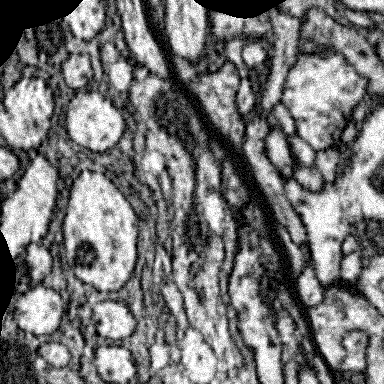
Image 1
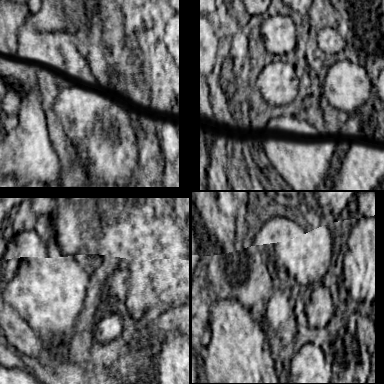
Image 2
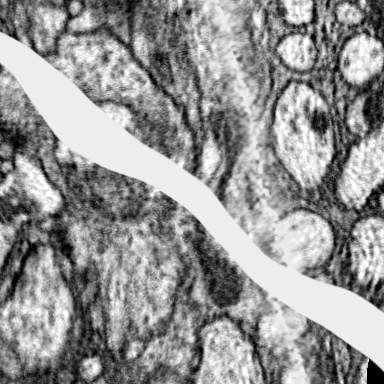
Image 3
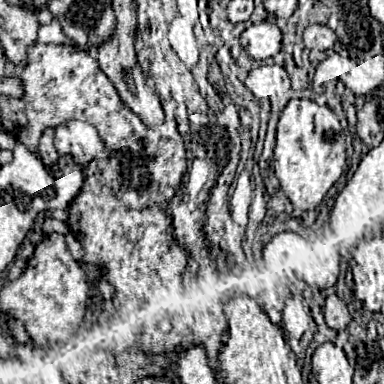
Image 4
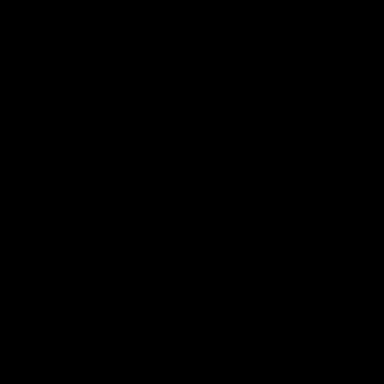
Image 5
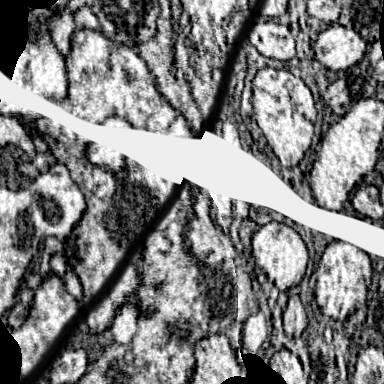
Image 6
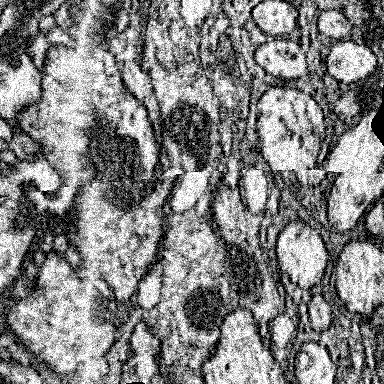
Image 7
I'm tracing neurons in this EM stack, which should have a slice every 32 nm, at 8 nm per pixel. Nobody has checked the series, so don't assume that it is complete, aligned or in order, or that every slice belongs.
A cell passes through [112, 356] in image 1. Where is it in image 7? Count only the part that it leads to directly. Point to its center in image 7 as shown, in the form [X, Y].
[273, 17]

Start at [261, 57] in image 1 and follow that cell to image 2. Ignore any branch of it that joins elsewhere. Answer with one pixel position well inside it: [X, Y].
[110, 327]

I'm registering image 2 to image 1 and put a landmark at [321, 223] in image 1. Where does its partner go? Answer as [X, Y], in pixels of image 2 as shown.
[34, 145]

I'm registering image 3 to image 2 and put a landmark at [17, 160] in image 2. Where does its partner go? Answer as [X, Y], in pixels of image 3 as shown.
[21, 198]

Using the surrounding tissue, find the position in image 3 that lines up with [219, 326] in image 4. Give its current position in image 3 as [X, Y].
[191, 353]

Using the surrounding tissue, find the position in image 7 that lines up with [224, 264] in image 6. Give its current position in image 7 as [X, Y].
[248, 245]

